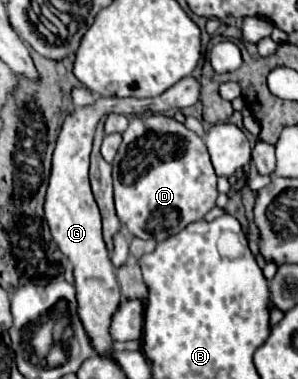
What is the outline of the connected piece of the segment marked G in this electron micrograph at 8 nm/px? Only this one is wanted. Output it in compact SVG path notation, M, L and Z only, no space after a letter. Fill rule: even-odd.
M191 76L179 80L169 90L165 90L161 96L155 98L95 98L93 104L73 110L65 116L63 128L57 136L57 144L51 158L51 176L49 186L45 194L45 220L49 224L53 242L59 246L59 250L71 260L73 264L73 276L75 276L75 292L77 292L77 312L83 322L83 328L99 356L113 358L113 338L109 334L111 318L117 312L121 304L121 292L119 284L115 280L115 270L109 260L109 252L101 238L101 216L99 208L95 204L95 198L91 196L89 186L89 154L93 144L95 126L101 120L103 114L119 112L119 114L147 114L147 112L165 112L171 108L187 108L199 102L199 82Z

